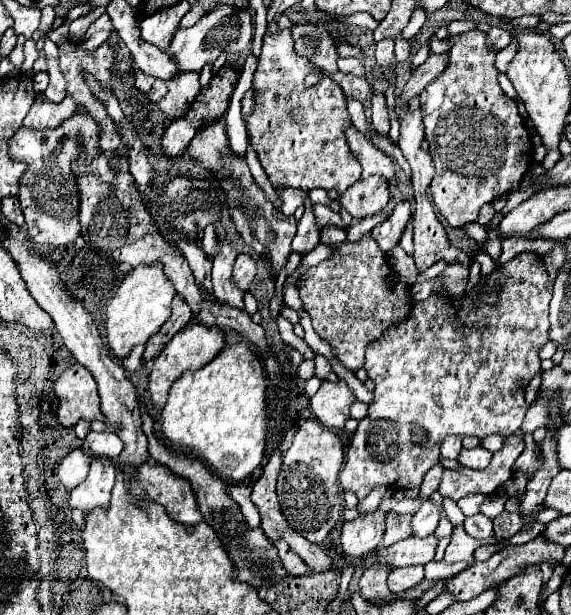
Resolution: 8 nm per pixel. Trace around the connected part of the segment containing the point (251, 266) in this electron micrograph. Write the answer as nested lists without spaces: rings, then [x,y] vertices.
[[[239,253],[237,261],[235,261],[235,267],[233,267],[235,285],[241,291],[247,291],[249,285],[251,285],[251,281],[253,281],[253,277],[255,277],[255,261],[247,253]]]

